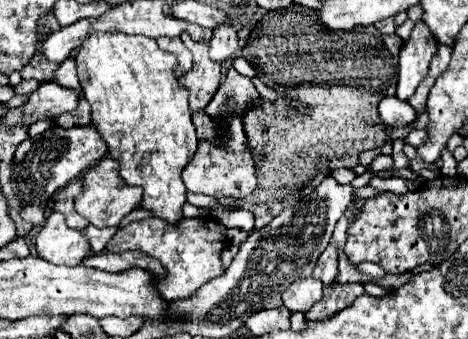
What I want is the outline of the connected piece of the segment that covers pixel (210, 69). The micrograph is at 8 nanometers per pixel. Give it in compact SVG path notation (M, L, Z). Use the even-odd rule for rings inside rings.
M181 36L183 44L193 54L193 68L179 80L189 92L189 108L191 112L201 112L211 102L213 94L219 88L221 66L209 60L209 46L191 42L189 36Z

